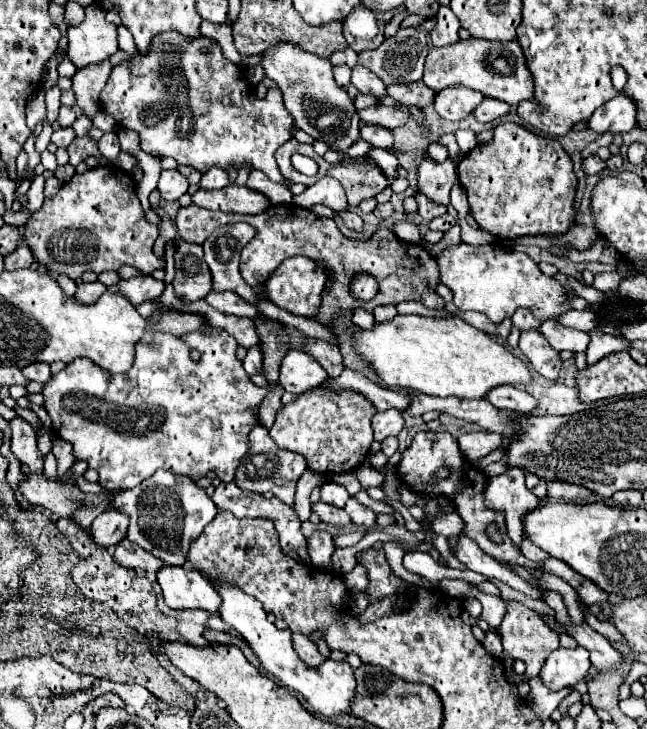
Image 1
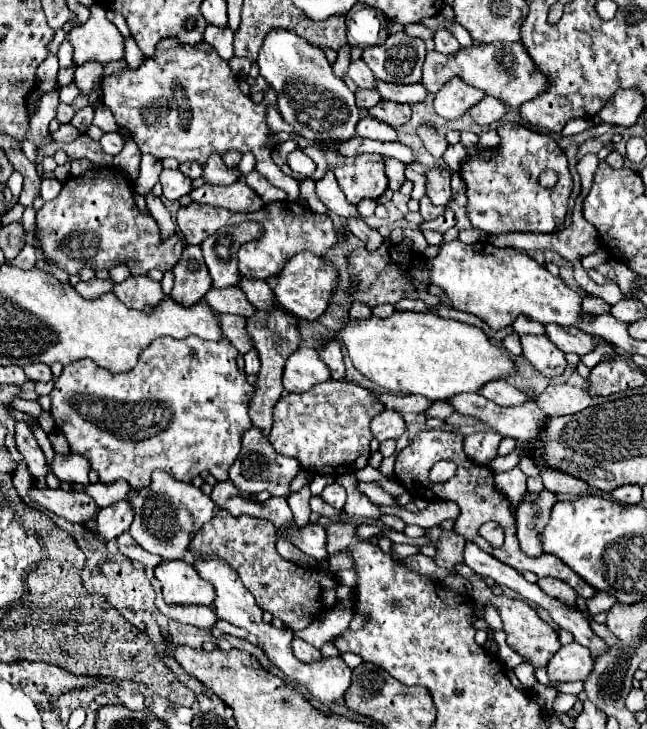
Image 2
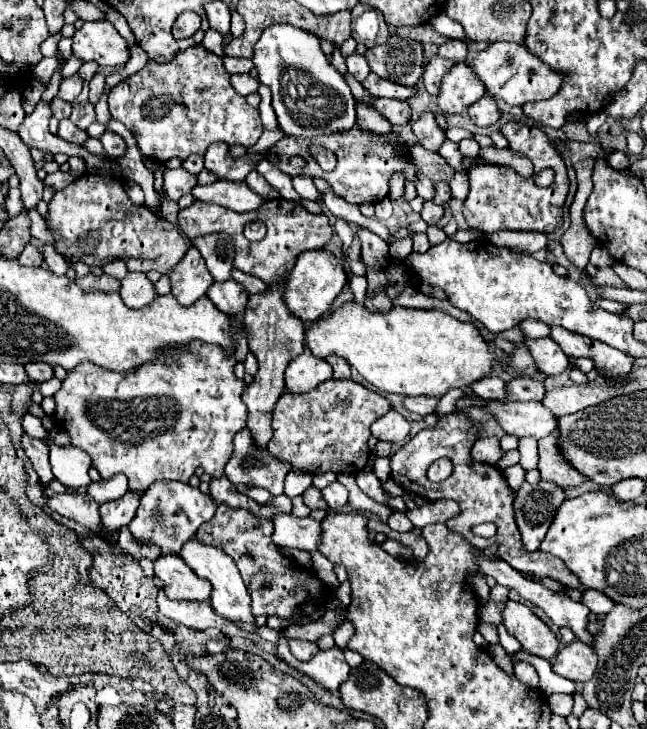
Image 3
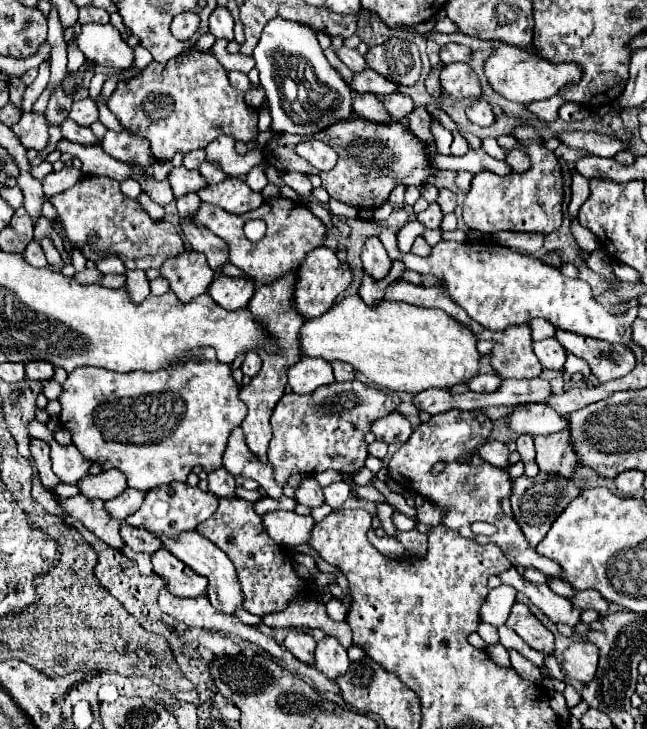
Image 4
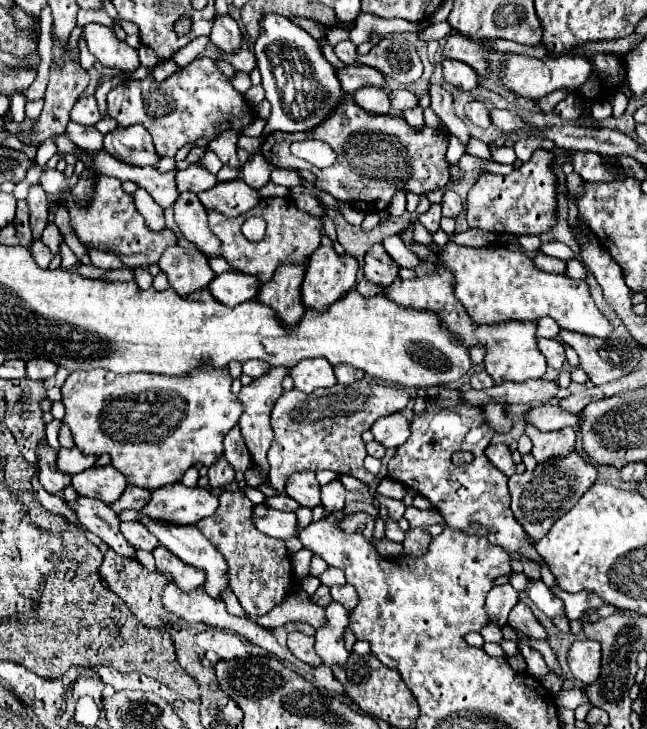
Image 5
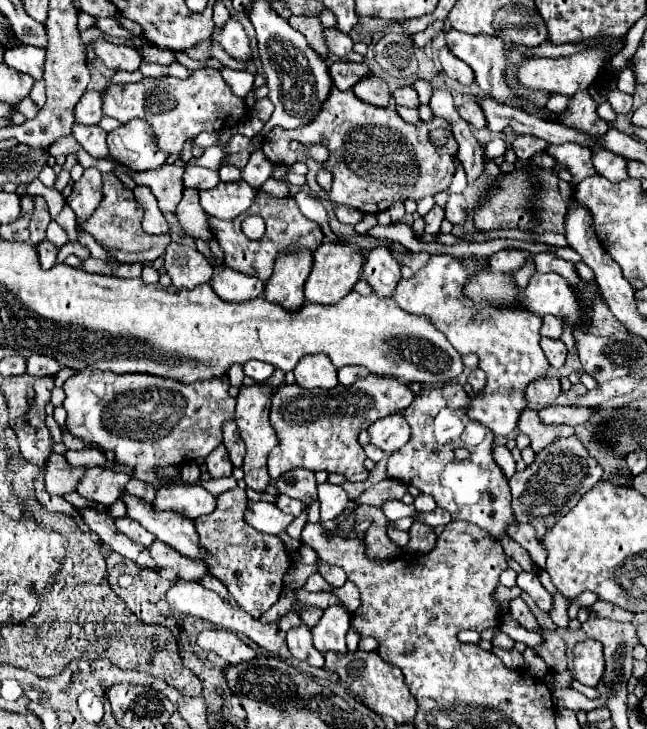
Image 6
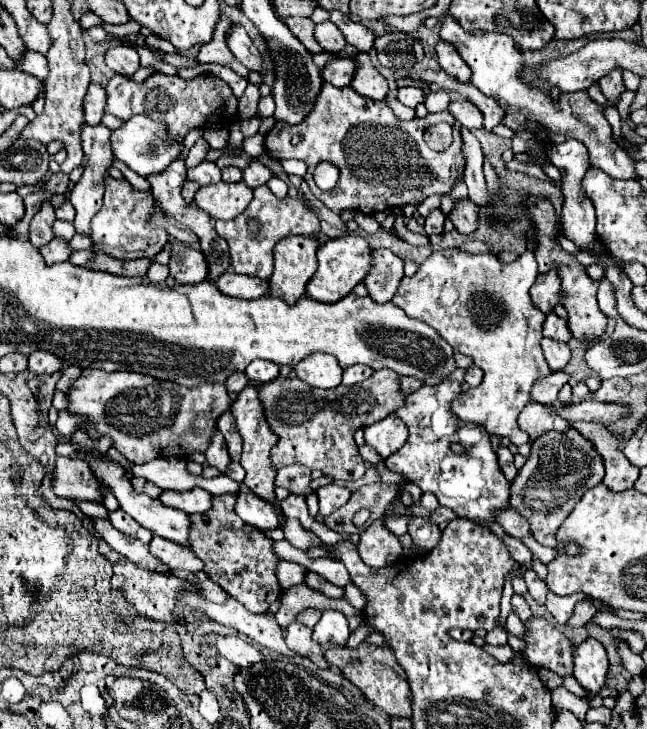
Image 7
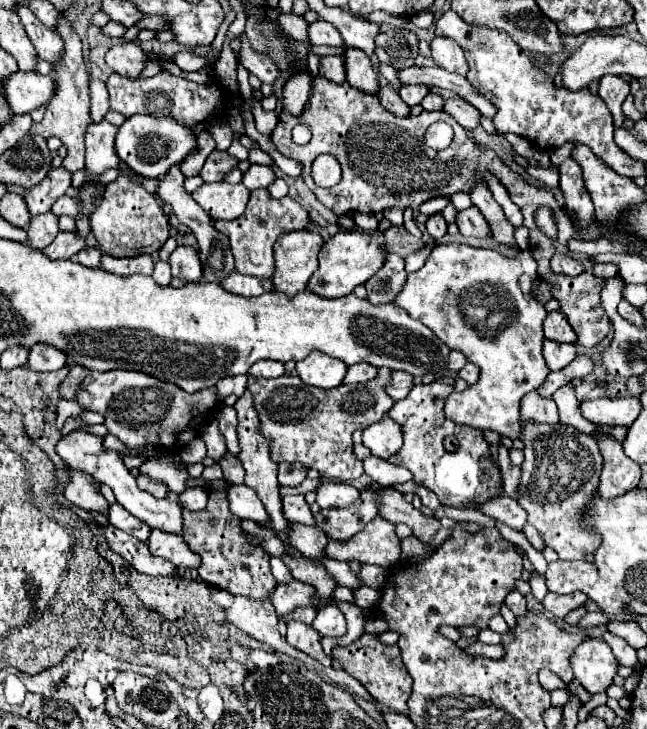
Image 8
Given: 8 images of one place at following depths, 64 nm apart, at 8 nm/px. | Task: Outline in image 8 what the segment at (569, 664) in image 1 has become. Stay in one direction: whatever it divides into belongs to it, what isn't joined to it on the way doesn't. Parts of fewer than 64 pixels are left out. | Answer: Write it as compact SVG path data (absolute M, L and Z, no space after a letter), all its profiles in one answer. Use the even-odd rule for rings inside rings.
M586 638L570 658L574 678L590 694L604 692L616 676L618 662L610 646L600 638Z

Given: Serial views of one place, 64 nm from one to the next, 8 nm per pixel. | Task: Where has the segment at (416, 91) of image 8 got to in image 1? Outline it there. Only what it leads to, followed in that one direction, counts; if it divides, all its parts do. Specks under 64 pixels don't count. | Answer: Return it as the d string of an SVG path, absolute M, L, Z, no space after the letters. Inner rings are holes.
M384 104L358 110L358 116L360 116L360 122L364 122L364 124L384 126L388 130L406 124L408 118L410 118L410 114L408 114L406 108L388 108Z

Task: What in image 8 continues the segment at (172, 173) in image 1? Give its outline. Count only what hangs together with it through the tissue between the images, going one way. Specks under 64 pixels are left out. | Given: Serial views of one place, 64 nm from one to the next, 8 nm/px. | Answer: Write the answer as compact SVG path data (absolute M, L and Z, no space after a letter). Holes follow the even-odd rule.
M214 150L214 152L208 156L208 160L206 160L206 164L202 166L202 170L200 170L198 176L200 176L204 182L220 182L220 180L224 178L224 174L226 174L228 170L232 170L236 164L238 164L238 160L232 158L228 152Z

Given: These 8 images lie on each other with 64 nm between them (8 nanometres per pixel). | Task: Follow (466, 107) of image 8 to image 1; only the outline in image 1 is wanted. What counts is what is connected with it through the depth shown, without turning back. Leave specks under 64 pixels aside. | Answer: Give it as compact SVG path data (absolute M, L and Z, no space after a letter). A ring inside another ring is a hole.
M484 98L484 102L474 110L474 118L478 122L492 122L492 120L498 120L498 118L504 118L508 116L510 112L510 106L500 102L500 100L492 100L492 98Z

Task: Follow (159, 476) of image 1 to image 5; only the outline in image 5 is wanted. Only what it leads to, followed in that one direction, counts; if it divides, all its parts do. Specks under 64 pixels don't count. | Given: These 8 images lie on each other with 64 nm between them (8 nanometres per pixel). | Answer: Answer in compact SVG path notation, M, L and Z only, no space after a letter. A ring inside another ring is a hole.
M182 482L156 488L144 506L144 510L128 510L118 514L124 522L140 522L142 516L164 524L194 526L202 518L214 514L218 508L218 496L204 488L188 488Z

